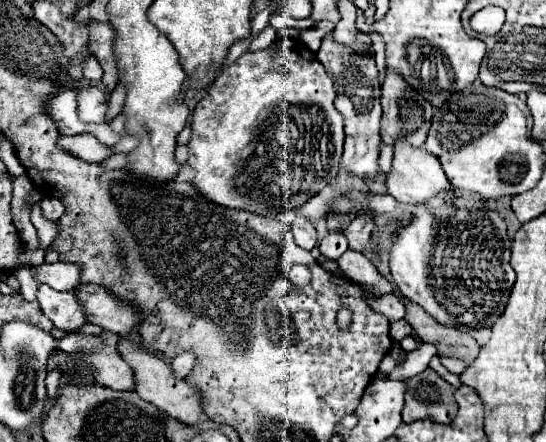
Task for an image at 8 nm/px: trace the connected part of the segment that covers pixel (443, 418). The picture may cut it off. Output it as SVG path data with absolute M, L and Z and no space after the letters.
M433 369L409 377L405 383L403 423L431 419L437 423L451 423L457 415L453 387L445 383Z

